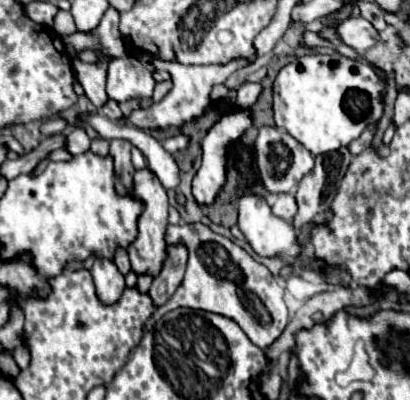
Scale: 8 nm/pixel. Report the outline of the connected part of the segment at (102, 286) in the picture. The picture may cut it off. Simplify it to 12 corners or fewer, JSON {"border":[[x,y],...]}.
{"border":[[109,259],[95,261],[91,275],[99,301],[113,305],[125,277]]}

